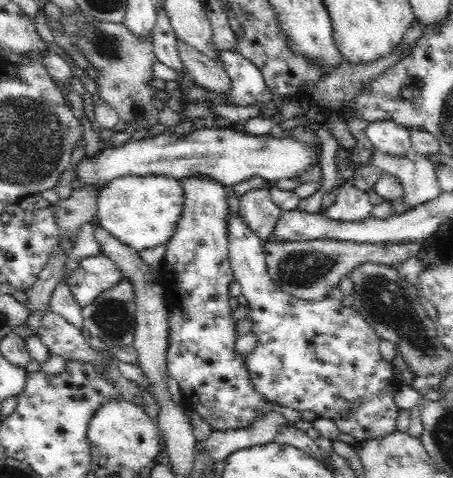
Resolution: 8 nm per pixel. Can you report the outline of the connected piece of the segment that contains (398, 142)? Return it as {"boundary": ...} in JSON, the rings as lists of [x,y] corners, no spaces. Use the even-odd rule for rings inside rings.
{"boundary":[[[394,121],[371,122],[366,126],[366,136],[382,154],[403,155],[412,150],[410,131]]]}

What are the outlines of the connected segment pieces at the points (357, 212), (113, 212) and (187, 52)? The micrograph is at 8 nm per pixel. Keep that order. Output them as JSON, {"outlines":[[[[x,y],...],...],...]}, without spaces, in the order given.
{"outlines":[[[[348,180],[339,184],[336,201],[320,213],[340,222],[358,222],[367,219],[372,210],[374,203],[370,195],[366,191],[357,189]]],[[[120,175],[109,180],[100,190],[97,198],[98,221],[106,232],[118,243],[134,251],[166,245],[175,234],[178,220],[184,206],[184,189],[174,175]]],[[[177,40],[177,53],[188,74],[202,88],[219,94],[230,90],[230,79],[223,66],[214,64],[209,58],[200,54],[195,48],[182,40]]]]}

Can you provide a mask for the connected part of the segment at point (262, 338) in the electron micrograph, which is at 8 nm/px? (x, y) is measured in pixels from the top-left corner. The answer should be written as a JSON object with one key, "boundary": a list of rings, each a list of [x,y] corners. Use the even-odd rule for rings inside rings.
{"boundary":[[[239,215],[228,216],[228,232],[229,232],[229,261],[233,270],[233,278],[238,280],[241,286],[241,294],[246,296],[248,304],[248,320],[250,320],[250,332],[252,336],[256,338],[256,346],[254,350],[249,354],[242,356],[245,369],[247,370],[249,383],[256,391],[256,394],[261,400],[266,400],[270,403],[277,403],[278,405],[286,406],[286,408],[292,408],[292,410],[310,410],[317,414],[317,418],[328,418],[335,424],[337,432],[346,433],[352,435],[356,441],[367,442],[367,440],[383,440],[385,437],[390,437],[396,433],[396,418],[398,418],[398,412],[400,412],[396,402],[394,402],[394,394],[398,392],[398,388],[402,386],[402,382],[394,376],[394,366],[392,361],[384,359],[380,348],[378,348],[381,341],[380,334],[376,332],[376,329],[368,323],[368,319],[364,317],[364,314],[358,310],[354,310],[353,306],[346,306],[344,304],[344,294],[342,294],[342,288],[338,283],[336,286],[330,287],[323,298],[320,299],[300,299],[296,296],[286,294],[283,290],[277,288],[272,282],[272,279],[267,275],[267,268],[265,265],[263,251],[261,250],[262,242],[258,241],[258,238],[244,226],[244,223],[239,219]],[[342,410],[348,410],[350,415],[347,419],[340,417]]]}

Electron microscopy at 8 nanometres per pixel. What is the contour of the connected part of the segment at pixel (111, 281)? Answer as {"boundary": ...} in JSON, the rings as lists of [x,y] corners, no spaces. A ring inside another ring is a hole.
{"boundary":[[[100,253],[98,256],[88,256],[80,260],[68,280],[68,287],[80,306],[88,306],[104,290],[115,285],[122,276],[116,263]]]}

